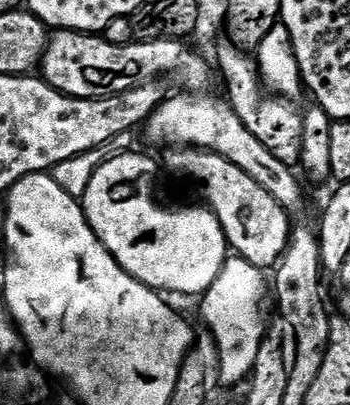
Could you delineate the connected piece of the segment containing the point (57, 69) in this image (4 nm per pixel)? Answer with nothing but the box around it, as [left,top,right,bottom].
[41,30,213,100]

